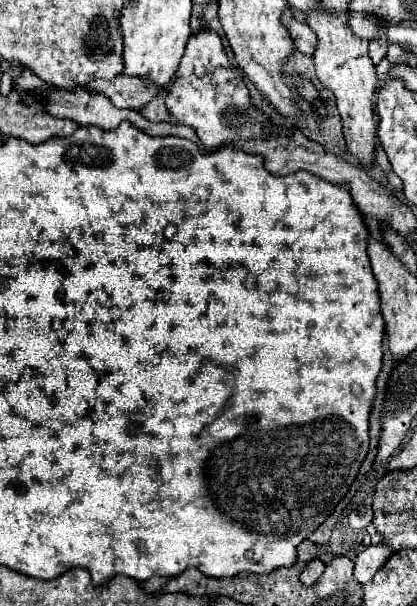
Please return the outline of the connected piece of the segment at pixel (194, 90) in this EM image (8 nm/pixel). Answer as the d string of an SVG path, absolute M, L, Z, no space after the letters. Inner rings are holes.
M197 31L189 37L183 61L173 75L173 83L167 91L169 115L179 123L193 127L205 149L219 147L223 143L235 143L241 139L265 139L267 115L251 103L251 95L243 83L237 67L225 55L221 37L215 31Z

